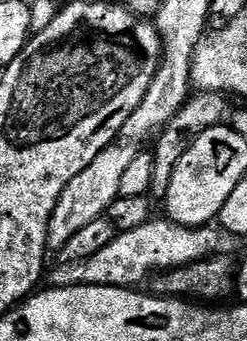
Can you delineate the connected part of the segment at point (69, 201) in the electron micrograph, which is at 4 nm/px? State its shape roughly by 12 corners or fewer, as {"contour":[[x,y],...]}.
{"contour":[[133,145],[100,152],[64,188],[48,224],[57,252],[118,199]]}

